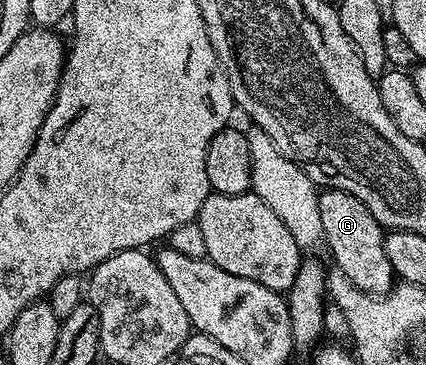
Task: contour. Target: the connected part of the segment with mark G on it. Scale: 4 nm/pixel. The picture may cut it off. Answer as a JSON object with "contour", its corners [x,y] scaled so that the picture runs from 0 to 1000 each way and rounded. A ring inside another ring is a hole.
{"contour":[[[772,512],[749,523],[749,581],[754,584],[756,663],[768,666],[777,699],[786,707],[784,729],[838,792],[869,808],[904,808],[930,773],[923,726],[913,726],[913,704],[904,704],[904,625],[857,573],[857,562],[829,529],[803,523],[789,512]]]}

